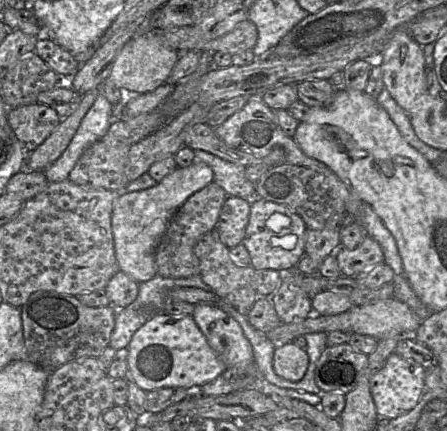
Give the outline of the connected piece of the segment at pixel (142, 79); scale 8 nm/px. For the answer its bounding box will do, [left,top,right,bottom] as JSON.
[104,31,179,93]

